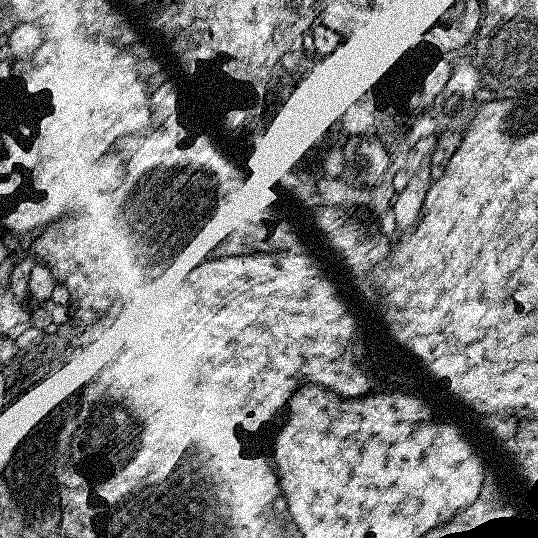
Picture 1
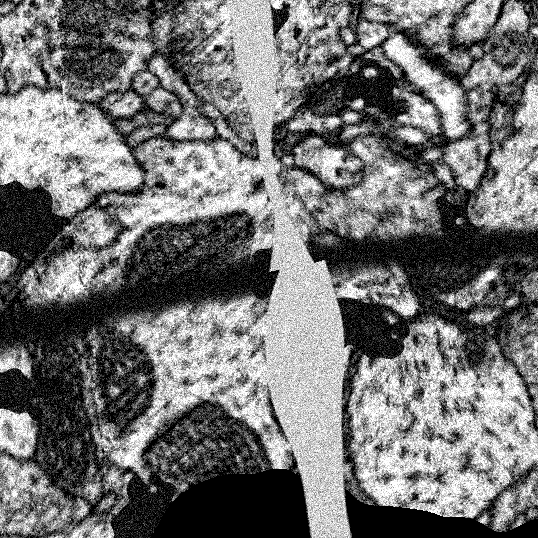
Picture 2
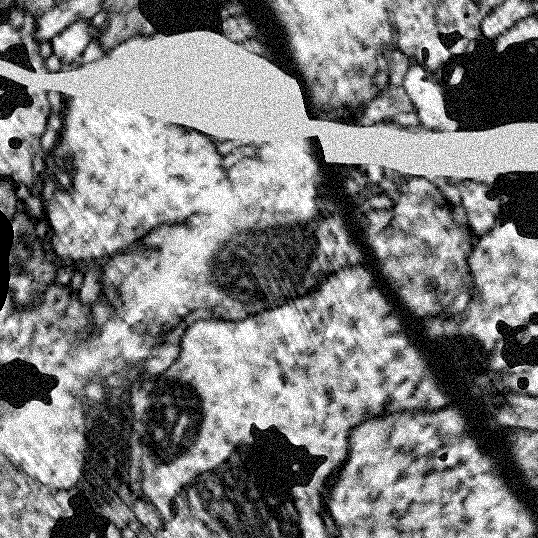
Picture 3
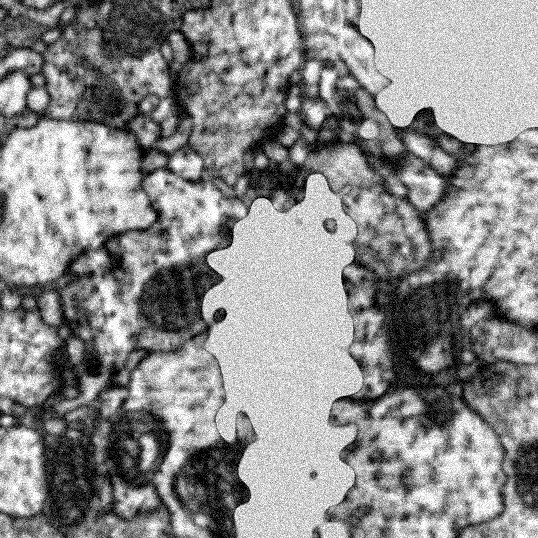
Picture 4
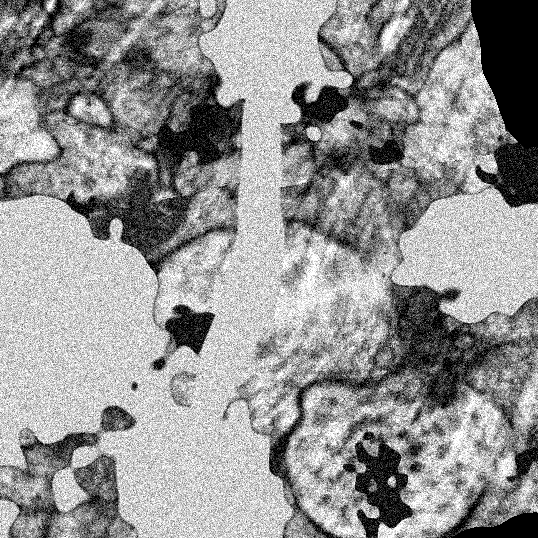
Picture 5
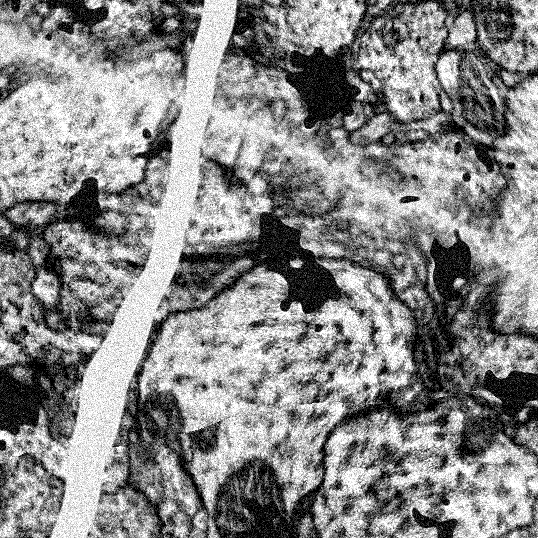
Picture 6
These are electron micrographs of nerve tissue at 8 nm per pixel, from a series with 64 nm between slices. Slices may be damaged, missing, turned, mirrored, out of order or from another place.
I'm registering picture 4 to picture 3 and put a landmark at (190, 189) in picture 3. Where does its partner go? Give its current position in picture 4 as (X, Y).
(108, 206)

